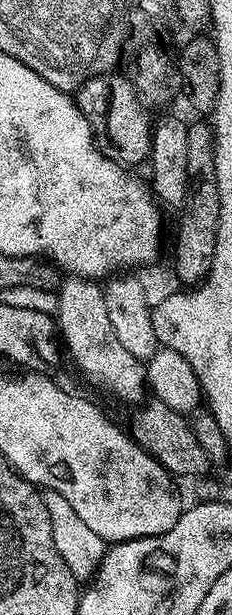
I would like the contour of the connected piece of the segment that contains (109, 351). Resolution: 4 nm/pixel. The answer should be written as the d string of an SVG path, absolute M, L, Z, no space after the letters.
M69 276L57 292L57 312L55 319L64 347L73 355L81 372L97 388L118 396L125 404L137 406L146 399L147 381L145 364L135 358L119 343L115 329L111 326L111 317L107 315L104 287L96 280L87 280L84 276Z

